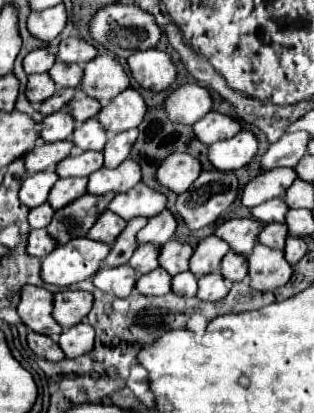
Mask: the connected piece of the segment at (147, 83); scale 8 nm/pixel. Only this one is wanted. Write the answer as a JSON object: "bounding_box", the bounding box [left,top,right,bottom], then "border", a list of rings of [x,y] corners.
{"bounding_box":[127,49,177,91],"border":[[[157,49],[137,51],[127,59],[127,65],[133,79],[141,85],[141,89],[147,91],[165,91],[177,77],[171,57]]]}

